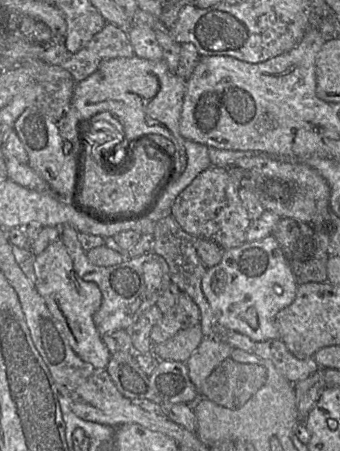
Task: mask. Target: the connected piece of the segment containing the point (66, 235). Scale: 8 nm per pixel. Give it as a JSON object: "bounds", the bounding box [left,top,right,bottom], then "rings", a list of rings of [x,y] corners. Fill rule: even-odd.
{"bounds":[59,225,171,336],"rings":[[[62,225],[59,228],[60,239],[73,261],[75,273],[84,281],[97,284],[101,291],[102,303],[93,315],[93,322],[101,336],[119,329],[125,330],[134,324],[146,309],[156,304],[158,298],[171,283],[169,266],[158,254],[148,252],[117,265],[96,266],[88,260],[86,252],[82,249],[78,240],[78,231],[71,225]],[[151,262],[156,262],[160,269],[156,272],[156,278],[150,280],[147,273],[143,274],[143,266]]]}

